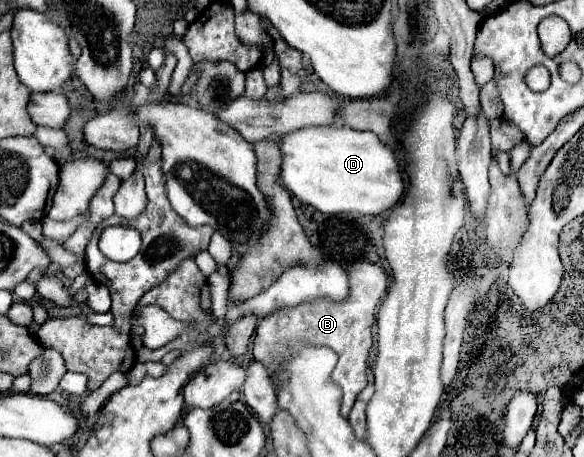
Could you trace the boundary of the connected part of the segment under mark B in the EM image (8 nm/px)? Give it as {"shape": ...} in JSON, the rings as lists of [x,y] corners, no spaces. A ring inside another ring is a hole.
{"shape":[[[358,261],[346,267],[346,273],[350,281],[350,293],[344,301],[316,299],[316,301],[300,303],[296,307],[278,309],[268,317],[260,319],[252,345],[254,359],[264,363],[268,369],[276,369],[278,363],[284,361],[296,349],[296,341],[306,341],[312,345],[324,345],[334,349],[338,353],[338,365],[332,371],[332,381],[342,387],[344,417],[348,417],[358,393],[368,383],[366,369],[368,369],[368,355],[372,347],[372,325],[374,325],[376,307],[386,291],[384,271],[370,261]]]}

